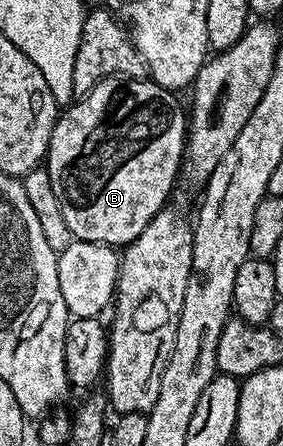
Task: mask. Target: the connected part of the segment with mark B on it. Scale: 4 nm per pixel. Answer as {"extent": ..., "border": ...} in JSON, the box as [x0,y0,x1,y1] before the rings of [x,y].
{"extent":[45,76,189,248],"border":[[[116,76],[103,78],[87,94],[75,100],[75,103],[72,101],[60,113],[47,145],[45,168],[49,172],[49,180],[53,180],[53,193],[57,196],[57,204],[61,204],[61,216],[65,216],[65,224],[69,224],[72,239],[81,242],[100,242],[112,248],[126,247],[127,243],[132,242],[137,236],[141,236],[141,232],[151,223],[156,212],[168,205],[167,197],[170,196],[171,189],[175,186],[175,178],[177,182],[181,174],[185,135],[189,121],[188,115],[185,113],[184,103],[182,106],[175,98],[178,97],[172,91],[165,89],[164,86],[158,86],[150,80]]]}

